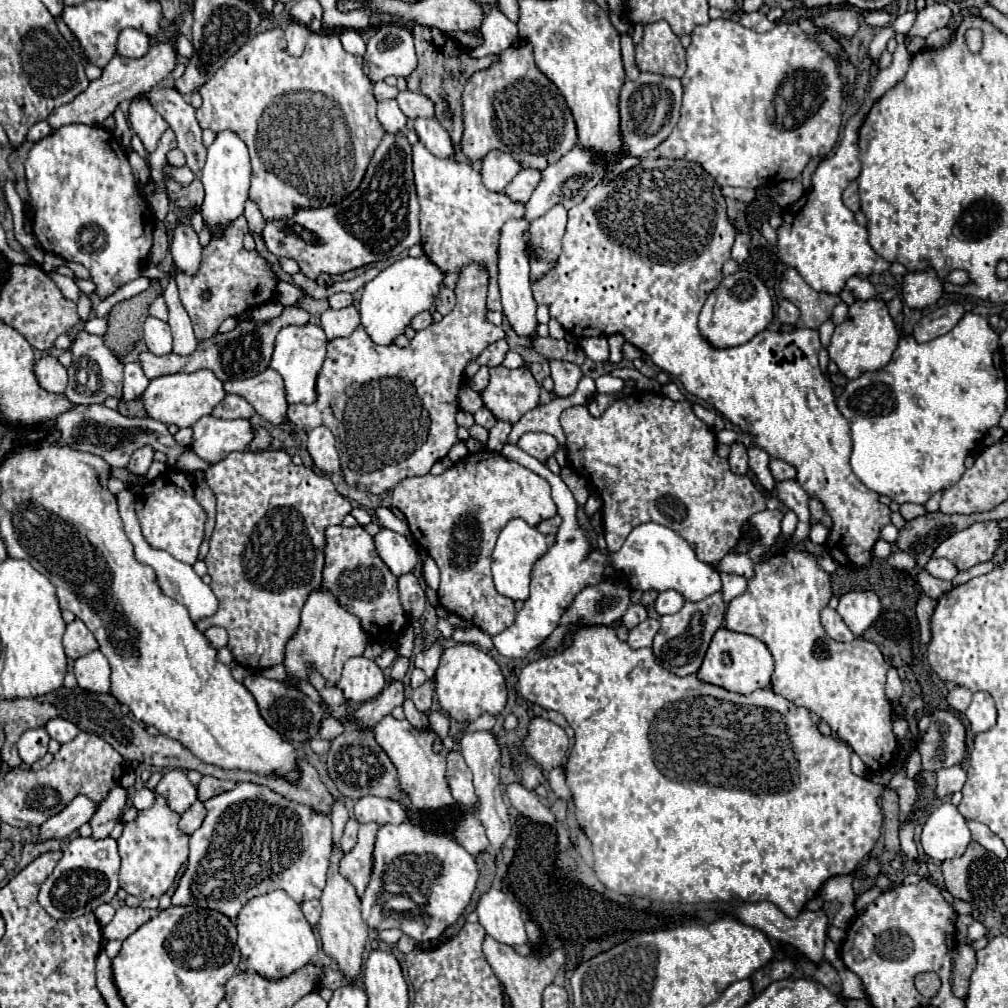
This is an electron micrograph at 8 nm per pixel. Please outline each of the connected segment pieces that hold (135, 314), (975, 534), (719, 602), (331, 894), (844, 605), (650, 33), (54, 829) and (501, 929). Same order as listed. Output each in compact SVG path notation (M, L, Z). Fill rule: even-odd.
M154 280L152 286L138 294L132 296L120 304L116 304L108 312L108 330L102 336L104 344L112 350L112 354L120 360L128 352L132 352L134 344L142 338L142 324L148 318L148 306L162 294L160 282Z
M976 522L970 528L952 534L936 550L934 558L948 558L958 570L966 570L994 556L996 544L1004 530L996 522Z
M714 592L700 602L686 602L684 608L676 614L660 616L660 630L658 630L658 634L654 638L654 646L652 646L656 662L664 670L668 670L676 676L696 674L704 660L704 654L708 650L708 644L710 644L714 632L724 622L724 612L726 612L726 602L722 598L722 592Z
M334 848L332 858L330 858L330 868L328 868L328 880L326 888L322 892L322 916L318 922L318 932L322 940L322 950L330 960L338 964L342 974L350 984L360 976L362 972L362 954L364 954L364 944L370 938L370 928L360 916L360 898L356 896L356 890L352 890L352 884L338 872L338 862L342 858L342 852Z
M848 592L840 596L836 612L854 636L862 636L864 630L880 616L882 604L874 592Z
M664 20L644 24L642 40L636 44L636 66L640 72L682 78L686 72L686 50L670 24Z
M76 796L60 814L52 816L50 820L46 820L42 826L40 826L40 832L38 832L38 842L44 842L44 840L50 840L50 838L68 838L72 836L82 824L86 824L92 814L96 812L96 804L94 802L88 802L88 798L84 796Z
M490 888L486 894L482 894L476 906L476 914L480 926L494 940L508 946L518 946L526 942L526 930L520 918L520 908L502 890Z

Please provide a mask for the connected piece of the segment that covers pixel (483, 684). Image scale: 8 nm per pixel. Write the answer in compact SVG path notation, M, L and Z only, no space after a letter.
M454 644L448 646L440 658L440 666L436 670L436 698L446 712L448 718L456 722L474 722L482 714L498 716L508 700L506 682L500 674L500 666L494 662L490 654L474 644Z

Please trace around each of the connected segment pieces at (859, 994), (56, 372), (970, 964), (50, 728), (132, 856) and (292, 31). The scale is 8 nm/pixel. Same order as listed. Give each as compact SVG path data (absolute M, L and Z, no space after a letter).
M840 966L840 968L838 968L838 974L840 974L840 978L842 978L842 994L850 994L852 998L864 998L864 996L866 996L860 978L858 978L852 970Z
M44 356L40 362L36 362L34 374L36 374L38 384L46 392L52 392L52 394L62 394L64 386L68 384L66 368L52 356Z
M970 944L958 946L952 968L952 994L956 998L966 998L970 974L974 972L974 968L976 968L976 952L970 948Z
M52 718L52 720L44 726L44 730L48 732L48 736L50 736L52 740L56 740L56 742L60 742L60 744L70 742L70 740L80 732L76 724L68 722L68 720L64 720L64 718Z
M156 796L152 808L138 812L134 822L124 824L124 832L118 838L118 852L122 858L120 866L120 888L128 894L146 900L162 896L180 874L180 868L188 860L188 836L178 830L180 816L168 810L168 802Z
M294 20L284 28L284 32L286 32L286 42L288 42L288 52L298 58L304 52L304 44L306 44L310 30L304 24Z

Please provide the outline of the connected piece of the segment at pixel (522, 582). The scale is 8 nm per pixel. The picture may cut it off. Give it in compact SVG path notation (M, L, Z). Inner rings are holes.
M514 518L510 520L504 530L498 536L494 554L492 554L492 576L494 576L494 586L496 590L510 598L510 600L528 600L528 588L532 582L532 568L536 564L536 560L540 560L546 554L548 546L546 546L546 538L544 534L538 532L538 528L528 526L524 520Z

